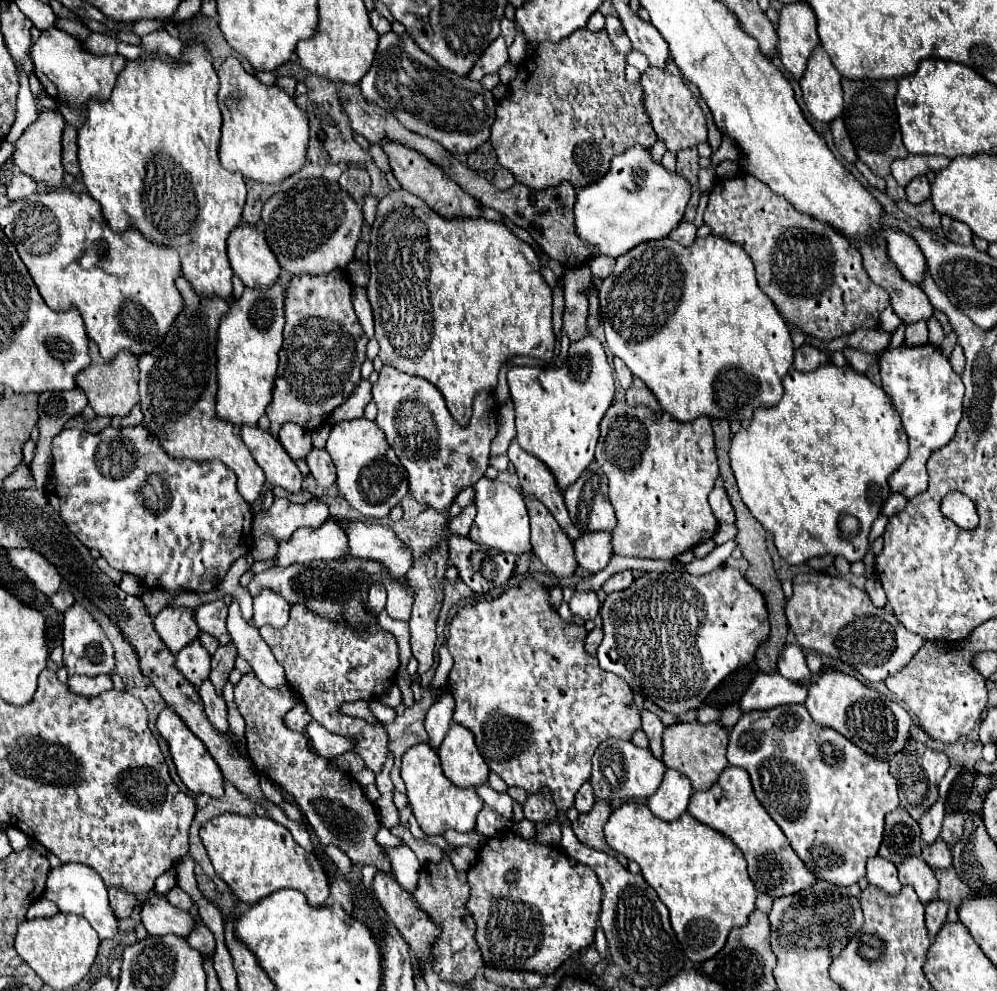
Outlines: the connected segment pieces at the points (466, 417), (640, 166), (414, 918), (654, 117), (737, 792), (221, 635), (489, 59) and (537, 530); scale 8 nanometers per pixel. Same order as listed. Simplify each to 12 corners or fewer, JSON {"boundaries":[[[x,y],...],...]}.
{"boundaries":[[[398,189],[370,229],[384,365],[468,425],[554,357],[552,289],[504,223]],[[630,147],[578,191],[576,235],[616,259],[682,221],[690,185]],[[376,873],[372,891],[422,967],[438,929],[408,891]],[[672,59],[642,73],[650,125],[668,151],[706,143],[704,113]],[[726,767],[688,813],[736,843],[758,893],[816,883],[756,801]],[[224,601],[194,609],[200,631],[220,645],[232,643],[226,629],[228,607]],[[498,37],[468,73],[472,81],[498,73],[508,61],[504,37]],[[528,499],[534,555],[554,577],[578,567],[572,541],[540,501]]]}

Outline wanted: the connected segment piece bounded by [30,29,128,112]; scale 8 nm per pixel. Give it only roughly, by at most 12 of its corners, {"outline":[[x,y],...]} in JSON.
{"outline":[[60,29],[30,57],[58,102],[84,112],[105,101],[128,59],[94,55]]}

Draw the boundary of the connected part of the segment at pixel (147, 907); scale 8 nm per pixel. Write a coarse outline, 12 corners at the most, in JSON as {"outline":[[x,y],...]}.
{"outline":[[148,897],[140,919],[154,937],[188,937],[194,919],[164,897]]}

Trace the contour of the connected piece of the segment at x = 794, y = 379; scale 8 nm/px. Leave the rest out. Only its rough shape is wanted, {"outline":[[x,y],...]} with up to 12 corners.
{"outline":[[822,365],[732,437],[790,565],[864,557],[908,439],[882,387]]}

